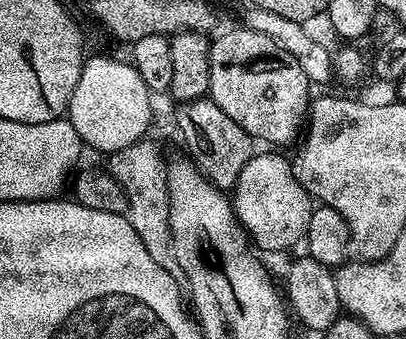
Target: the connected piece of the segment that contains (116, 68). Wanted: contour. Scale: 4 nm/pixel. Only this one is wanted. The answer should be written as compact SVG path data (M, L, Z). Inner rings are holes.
M90 55L85 61L79 74L79 82L75 86L75 94L71 94L67 119L79 134L82 145L86 149L94 148L97 152L108 154L123 150L123 146L131 146L142 139L153 120L153 100L149 87L139 78L139 70L135 70L132 63L112 60L109 56Z

